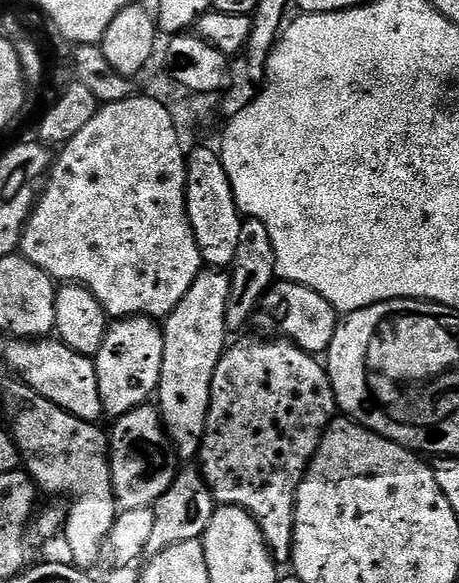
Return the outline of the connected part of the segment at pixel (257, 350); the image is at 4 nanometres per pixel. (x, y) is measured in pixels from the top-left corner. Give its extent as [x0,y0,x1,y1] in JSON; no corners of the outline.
[197,338,337,566]

